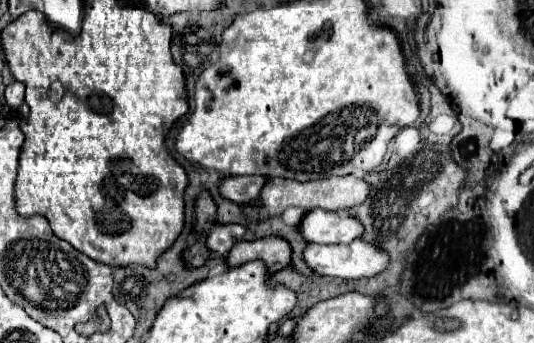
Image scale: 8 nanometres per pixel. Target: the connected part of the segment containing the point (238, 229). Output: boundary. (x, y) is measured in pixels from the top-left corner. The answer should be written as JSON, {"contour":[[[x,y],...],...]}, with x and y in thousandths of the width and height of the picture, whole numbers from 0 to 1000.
{"contour":[[[427,650],[427,656],[401,656],[390,685],[390,720],[401,743],[423,743],[446,697],[464,673],[461,656],[449,650]]]}

